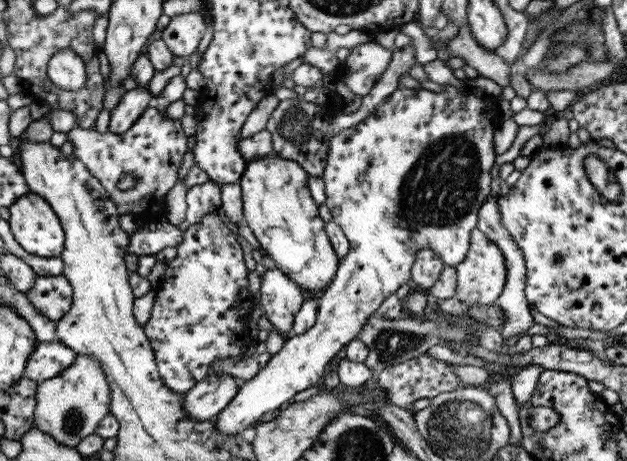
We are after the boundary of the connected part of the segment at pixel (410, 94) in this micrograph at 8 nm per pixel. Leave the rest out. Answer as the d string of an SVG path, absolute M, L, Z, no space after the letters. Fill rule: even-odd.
M449 85L443 87L444 90L439 93L429 92L429 90L424 89L409 90L409 88L397 88L367 118L364 118L355 126L347 127L347 130L343 130L343 132L335 136L331 135L329 143L327 143L327 157L325 157L324 171L320 178L324 182L325 206L331 213L332 221L338 224L344 232L349 248L338 260L330 286L317 296L318 305L313 326L300 335L292 335L284 340L281 349L276 354L270 355L269 360L263 367L259 368L255 376L241 384L237 389L236 396L215 417L214 425L220 433L224 435L238 435L245 428L255 426L257 422L261 422L261 415L265 414L265 412L277 410L281 404L285 404L288 401L291 402L293 395L297 394L297 392L301 392L301 390L305 390L305 388L320 382L329 360L351 339L356 338L360 330L362 330L362 326L366 324L366 320L374 314L381 302L387 296L394 295L395 291L410 279L410 268L414 261L414 255L418 250L426 248L433 251L442 260L442 263L447 266L455 267L464 259L471 231L475 229L478 208L487 200L489 190L491 190L489 187L489 184L491 184L489 170L494 165L493 162L496 156L493 153L493 133L496 123L489 122L489 118L483 116L484 98L477 97L464 90L455 89L455 87Z

